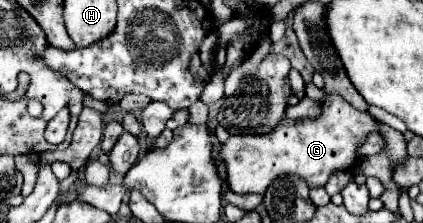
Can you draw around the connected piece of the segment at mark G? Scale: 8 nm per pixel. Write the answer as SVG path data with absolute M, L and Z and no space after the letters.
M330 94L322 106L324 106L324 112L316 120L296 120L296 122L286 120L266 136L230 136L220 148L220 156L226 164L228 188L236 194L264 194L268 184L272 184L272 180L280 178L282 174L296 174L304 178L310 188L318 188L326 184L330 174L338 170L352 170L352 164L356 164L358 160L358 152L356 152L358 144L364 142L368 132L378 130L378 120L366 112L352 108L338 94Z

